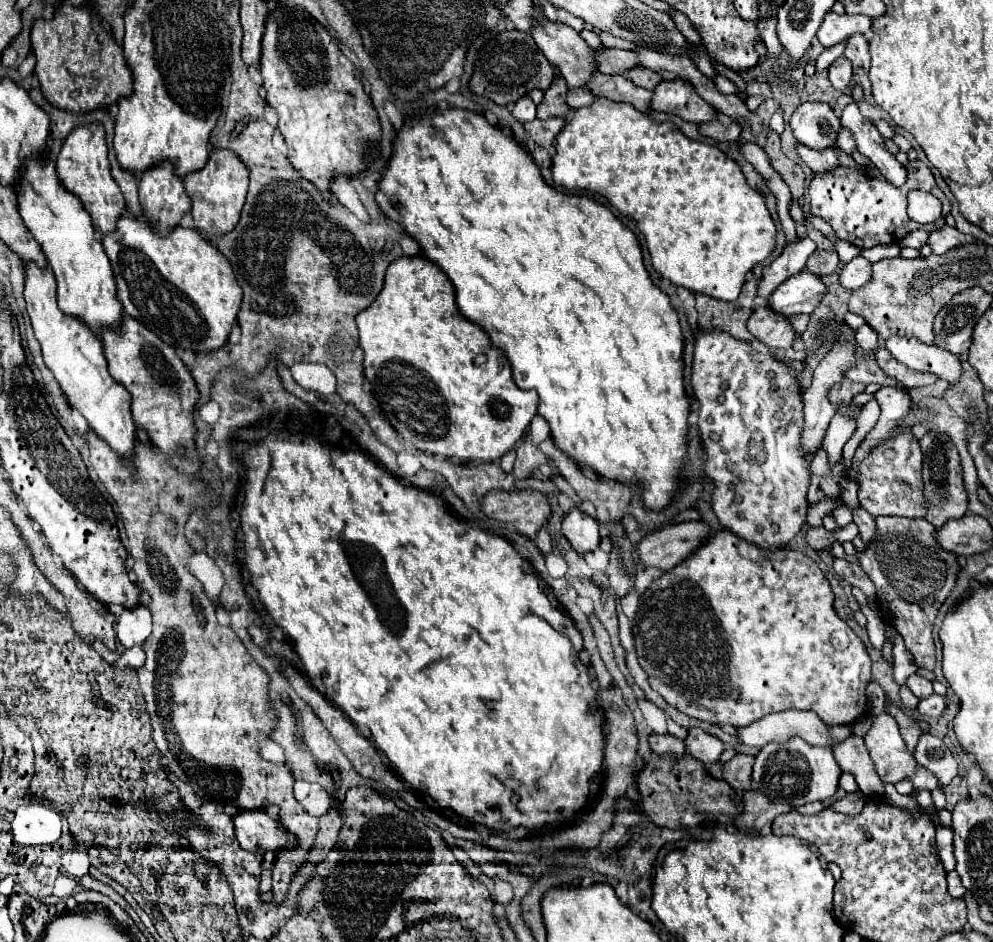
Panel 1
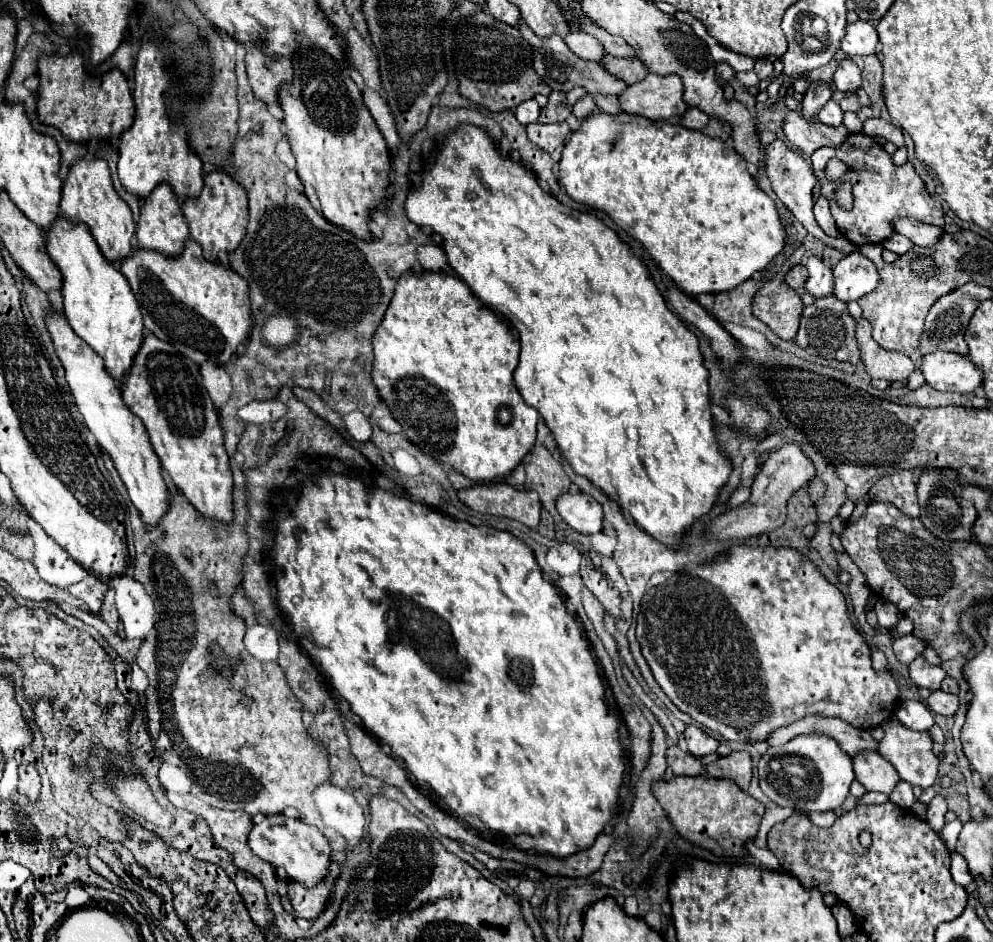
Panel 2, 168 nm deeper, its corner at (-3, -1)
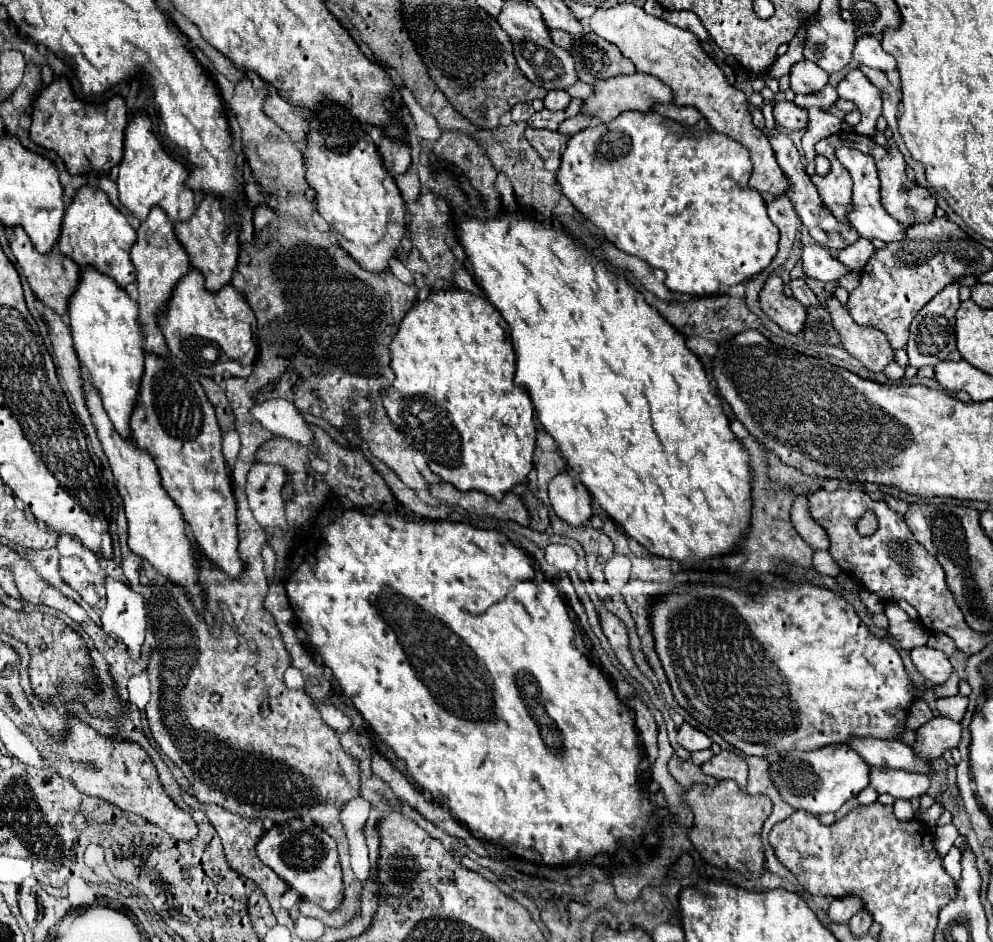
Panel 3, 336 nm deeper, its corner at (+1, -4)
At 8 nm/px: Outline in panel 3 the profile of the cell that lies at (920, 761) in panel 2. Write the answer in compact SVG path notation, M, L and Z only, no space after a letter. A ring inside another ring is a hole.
M933 717L915 731L915 743L911 745L913 753L923 761L933 763L943 757L951 747L957 747L961 737L961 725L947 717Z

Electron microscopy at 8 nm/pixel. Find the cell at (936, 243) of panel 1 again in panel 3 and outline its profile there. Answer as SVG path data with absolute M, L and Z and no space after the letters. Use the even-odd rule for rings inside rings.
M841 147L837 151L837 159L841 161L841 165L851 173L853 177L853 213L851 213L851 223L857 229L857 233L869 241L873 239L881 239L885 243L895 243L905 239L907 235L907 227L903 227L897 219L893 219L879 201L879 177L877 177L877 167L873 163L873 159L861 151L849 149L849 147Z

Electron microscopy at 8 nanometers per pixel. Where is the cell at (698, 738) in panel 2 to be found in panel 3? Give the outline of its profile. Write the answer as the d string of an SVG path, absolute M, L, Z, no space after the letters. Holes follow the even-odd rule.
M683 723L681 729L677 731L677 743L679 743L683 749L687 749L689 753L693 753L693 751L711 749L711 743L713 743L713 741L711 741L705 733L701 733L701 731L693 729L691 725Z

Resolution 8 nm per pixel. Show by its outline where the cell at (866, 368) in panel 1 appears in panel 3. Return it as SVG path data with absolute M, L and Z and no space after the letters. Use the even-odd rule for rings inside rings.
M807 279L807 285L811 287L811 291L817 295L819 305L817 307L809 307L807 309L807 319L805 319L805 327L803 327L803 337L809 343L819 343L819 345L841 345L841 337L837 333L837 329L831 323L831 315L827 311L827 299L833 297L831 291L825 289L823 281L813 281Z

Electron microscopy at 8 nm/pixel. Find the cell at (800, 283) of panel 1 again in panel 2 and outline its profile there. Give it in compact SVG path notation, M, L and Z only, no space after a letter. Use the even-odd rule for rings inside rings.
M809 256L805 266L809 270L805 290L815 298L831 294L833 292L833 270L831 270L831 266L819 256Z

